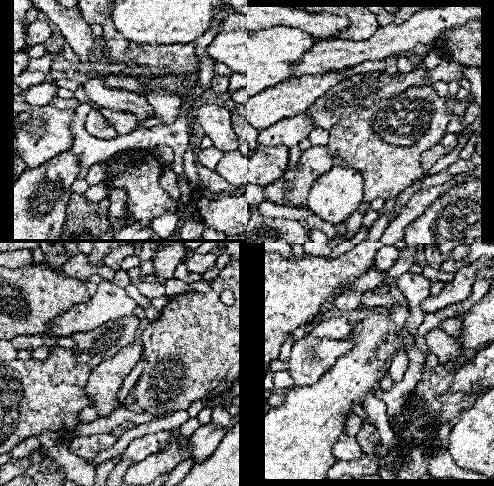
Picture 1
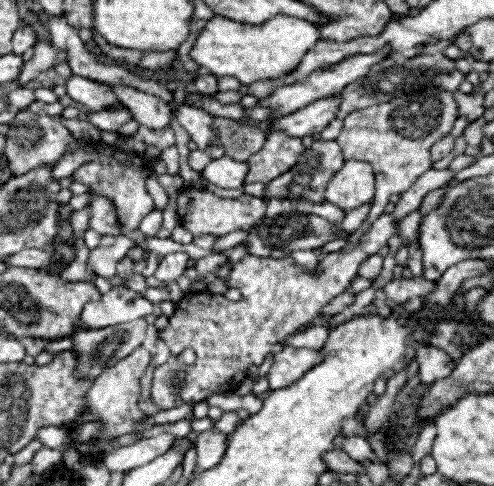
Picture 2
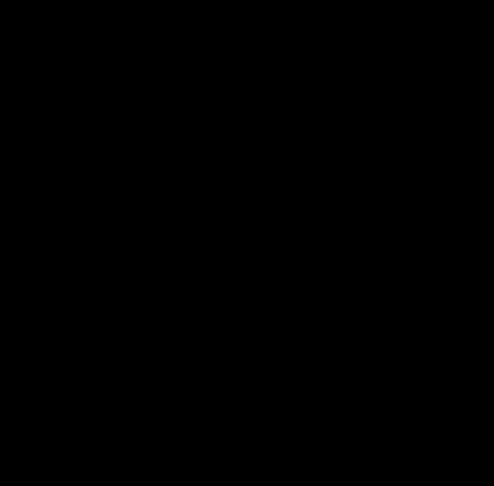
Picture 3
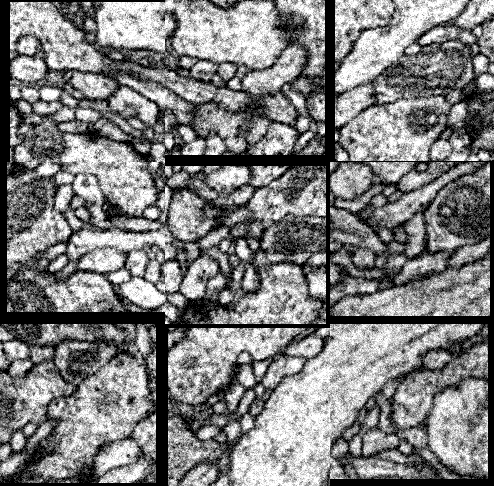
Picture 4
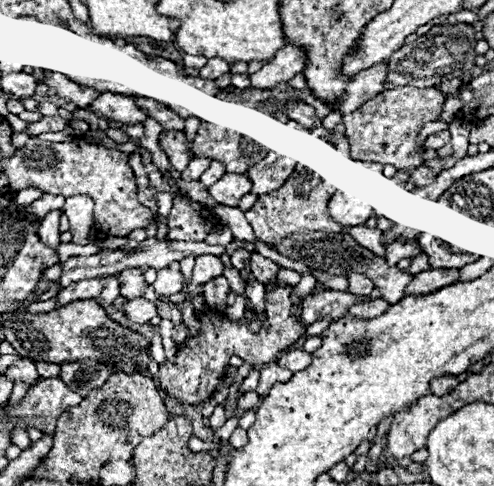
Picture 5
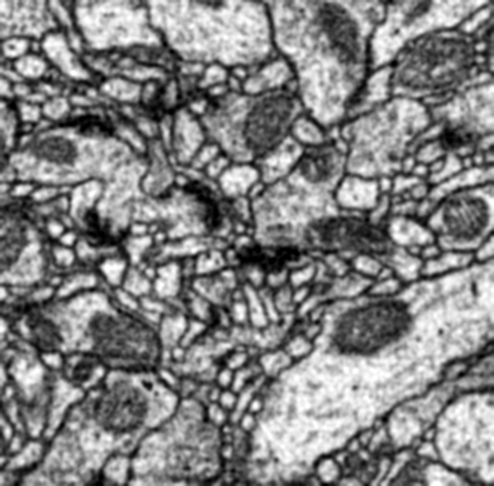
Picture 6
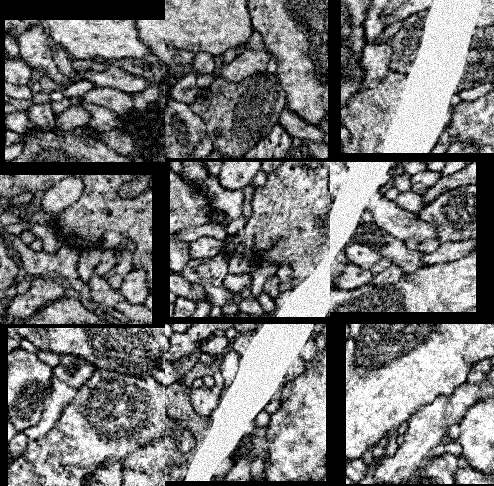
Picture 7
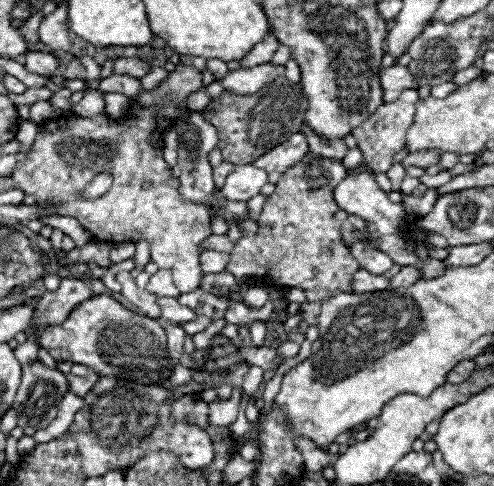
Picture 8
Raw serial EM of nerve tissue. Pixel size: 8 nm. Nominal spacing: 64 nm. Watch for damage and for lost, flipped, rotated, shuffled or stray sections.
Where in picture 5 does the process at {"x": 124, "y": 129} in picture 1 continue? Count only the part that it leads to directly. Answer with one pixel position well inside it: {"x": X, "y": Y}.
{"x": 120, "y": 107}

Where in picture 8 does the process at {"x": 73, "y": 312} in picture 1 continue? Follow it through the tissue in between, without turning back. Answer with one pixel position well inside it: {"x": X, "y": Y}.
{"x": 171, "y": 309}

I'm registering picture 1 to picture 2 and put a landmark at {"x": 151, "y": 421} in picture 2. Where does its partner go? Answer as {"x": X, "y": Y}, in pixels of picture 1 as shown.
{"x": 143, "y": 420}

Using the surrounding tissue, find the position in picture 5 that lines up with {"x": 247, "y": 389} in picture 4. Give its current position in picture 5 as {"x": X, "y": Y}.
{"x": 240, "y": 399}

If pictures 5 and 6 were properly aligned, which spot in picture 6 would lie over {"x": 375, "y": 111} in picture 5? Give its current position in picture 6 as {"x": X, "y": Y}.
{"x": 370, "y": 124}

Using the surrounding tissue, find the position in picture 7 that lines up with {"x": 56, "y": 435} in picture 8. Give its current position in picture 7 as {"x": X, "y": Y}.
{"x": 47, "y": 431}

